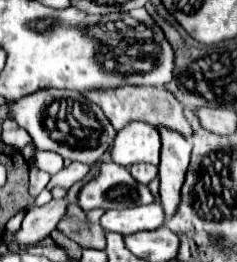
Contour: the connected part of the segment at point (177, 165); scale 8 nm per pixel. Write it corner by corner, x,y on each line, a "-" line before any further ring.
160,128
162,132
162,156
160,156
160,200
166,218
174,216
180,200
182,180
186,178
192,144
178,132

